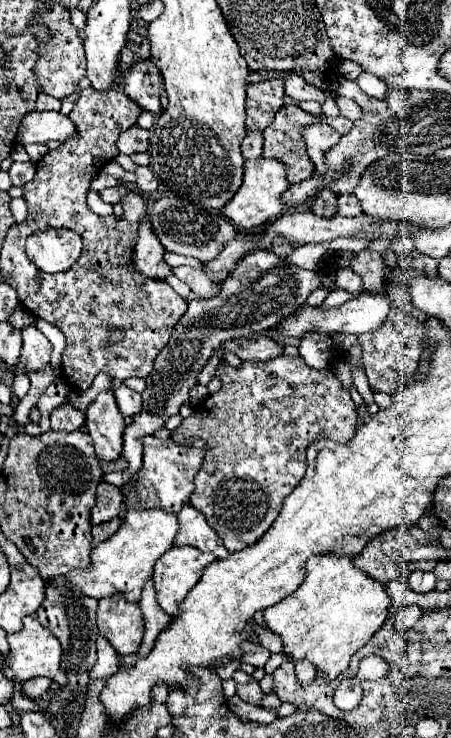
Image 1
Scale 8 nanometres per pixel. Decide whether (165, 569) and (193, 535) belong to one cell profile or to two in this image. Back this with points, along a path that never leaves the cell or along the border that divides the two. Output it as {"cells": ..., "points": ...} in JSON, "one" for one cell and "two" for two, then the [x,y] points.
{"cells":"two","points":[[173,547],[185,545],[193,546],[194,548],[198,548],[198,550],[201,550],[202,552],[212,553],[219,559]]}

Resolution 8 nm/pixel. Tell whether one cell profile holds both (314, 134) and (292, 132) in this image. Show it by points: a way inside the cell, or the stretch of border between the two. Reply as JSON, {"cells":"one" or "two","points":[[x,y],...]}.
{"cells":"two","points":[[315,169],[315,164],[310,160],[304,139],[302,138],[302,128],[313,123],[327,123]]}

